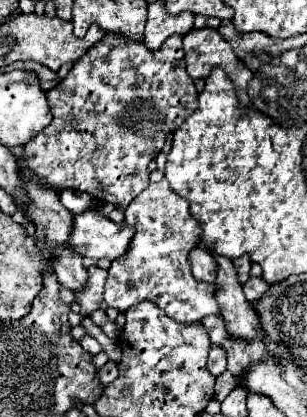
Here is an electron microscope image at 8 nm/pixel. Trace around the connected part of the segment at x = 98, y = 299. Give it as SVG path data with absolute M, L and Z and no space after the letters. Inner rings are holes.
M89 267L89 281L87 281L87 285L79 293L75 293L77 305L79 305L83 315L91 315L93 311L97 311L101 307L105 279L107 279L107 271L99 269L99 267Z

